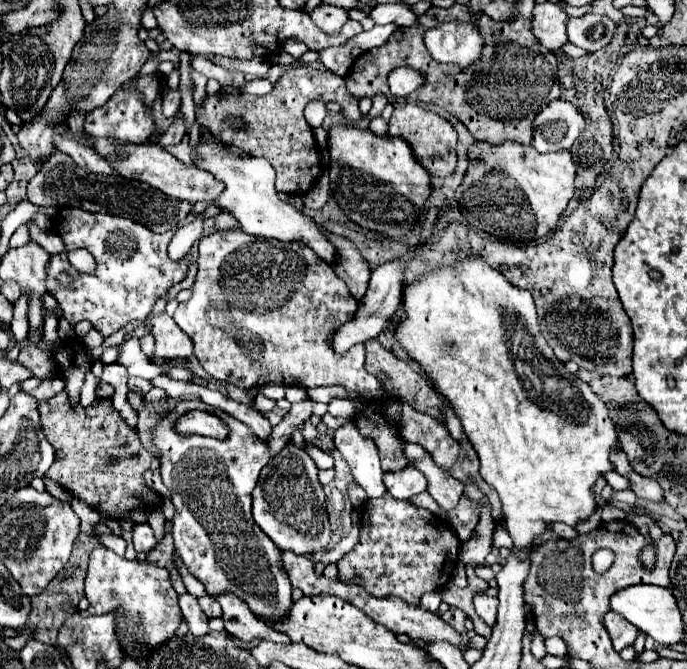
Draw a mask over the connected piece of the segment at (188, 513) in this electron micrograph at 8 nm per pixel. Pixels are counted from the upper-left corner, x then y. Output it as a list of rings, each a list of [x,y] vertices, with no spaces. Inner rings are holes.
[[[182,400],[178,402],[172,410],[168,410],[162,420],[152,428],[152,442],[156,448],[156,456],[160,460],[160,478],[164,482],[164,486],[172,492],[172,504],[176,508],[174,514],[174,544],[176,544],[176,552],[182,556],[186,568],[206,586],[208,594],[216,594],[216,590],[232,590],[232,594],[236,594],[238,598],[242,598],[250,610],[262,618],[262,620],[276,620],[282,614],[286,614],[288,606],[292,604],[292,584],[288,582],[286,570],[282,566],[280,554],[282,550],[260,530],[260,526],[256,526],[254,518],[252,518],[252,490],[256,486],[258,474],[260,470],[272,460],[270,448],[266,446],[266,442],[260,442],[260,438],[256,438],[256,434],[252,430],[248,430],[248,426],[236,418],[232,418],[230,414],[226,414],[224,410],[216,408],[216,406],[208,406],[202,400]],[[192,408],[200,408],[200,410],[214,410],[216,416],[224,418],[224,422],[228,422],[232,434],[228,440],[218,442],[214,438],[176,438],[176,434],[172,434],[172,418],[180,416],[184,410],[192,410]]]

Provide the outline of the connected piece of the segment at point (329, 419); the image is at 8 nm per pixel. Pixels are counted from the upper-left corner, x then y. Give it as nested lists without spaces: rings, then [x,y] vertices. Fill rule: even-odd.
[[[326,412],[326,414],[322,416],[322,424],[326,424],[326,428],[328,428],[330,432],[336,432],[336,430],[338,430],[338,428],[342,428],[346,422],[348,422],[346,418],[340,418],[340,416],[332,416],[330,412]]]

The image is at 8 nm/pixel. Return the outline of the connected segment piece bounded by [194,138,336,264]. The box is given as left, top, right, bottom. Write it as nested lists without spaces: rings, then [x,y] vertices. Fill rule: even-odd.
[[[200,138],[200,142],[196,144],[194,166],[204,172],[210,172],[218,182],[224,184],[222,194],[216,196],[212,204],[232,214],[246,234],[260,236],[260,238],[276,238],[282,242],[300,240],[308,248],[312,248],[320,258],[324,258],[324,262],[330,264],[334,262],[336,250],[324,238],[322,228],[312,218],[304,216],[298,210],[292,210],[292,206],[288,206],[278,198],[278,192],[274,190],[276,172],[272,170],[268,160],[252,158],[252,156],[234,156],[220,142],[206,142],[204,138]]]

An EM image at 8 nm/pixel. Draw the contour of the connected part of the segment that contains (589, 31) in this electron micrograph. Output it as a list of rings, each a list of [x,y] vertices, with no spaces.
[[[584,14],[580,18],[566,20],[568,42],[572,42],[578,48],[584,48],[586,52],[604,48],[612,40],[614,30],[616,30],[616,24],[608,16]]]

